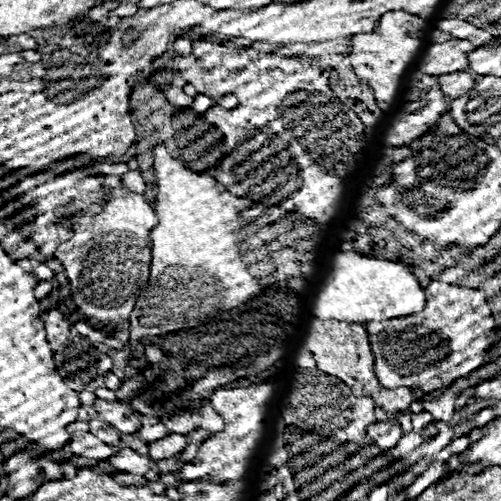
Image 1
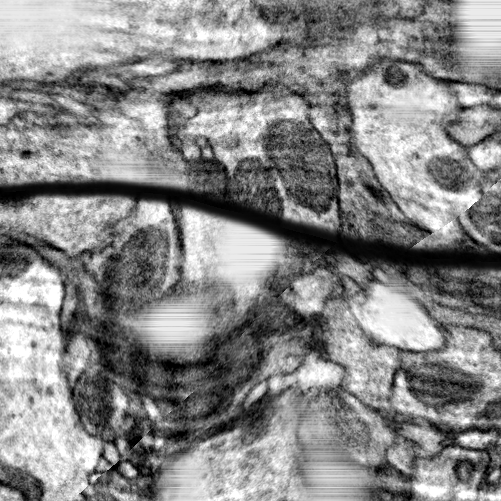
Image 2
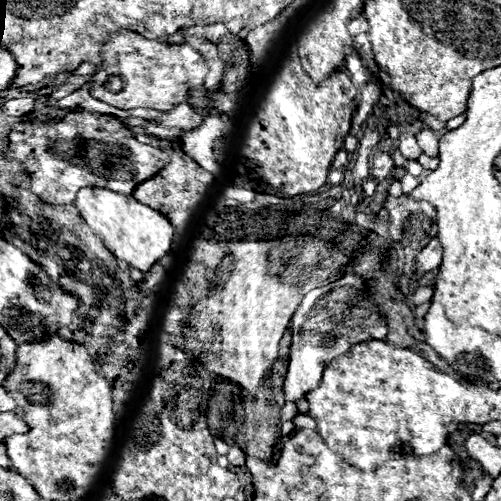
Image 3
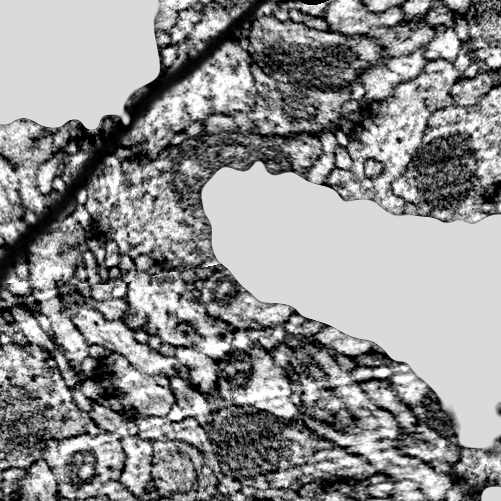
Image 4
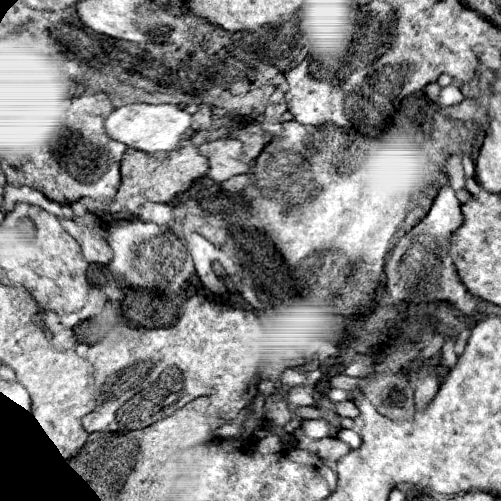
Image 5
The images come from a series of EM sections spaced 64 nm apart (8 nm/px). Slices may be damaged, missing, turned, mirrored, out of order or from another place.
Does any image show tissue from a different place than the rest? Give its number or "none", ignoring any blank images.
4

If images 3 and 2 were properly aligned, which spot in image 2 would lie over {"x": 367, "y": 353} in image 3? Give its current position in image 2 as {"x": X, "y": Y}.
{"x": 104, "y": 236}

